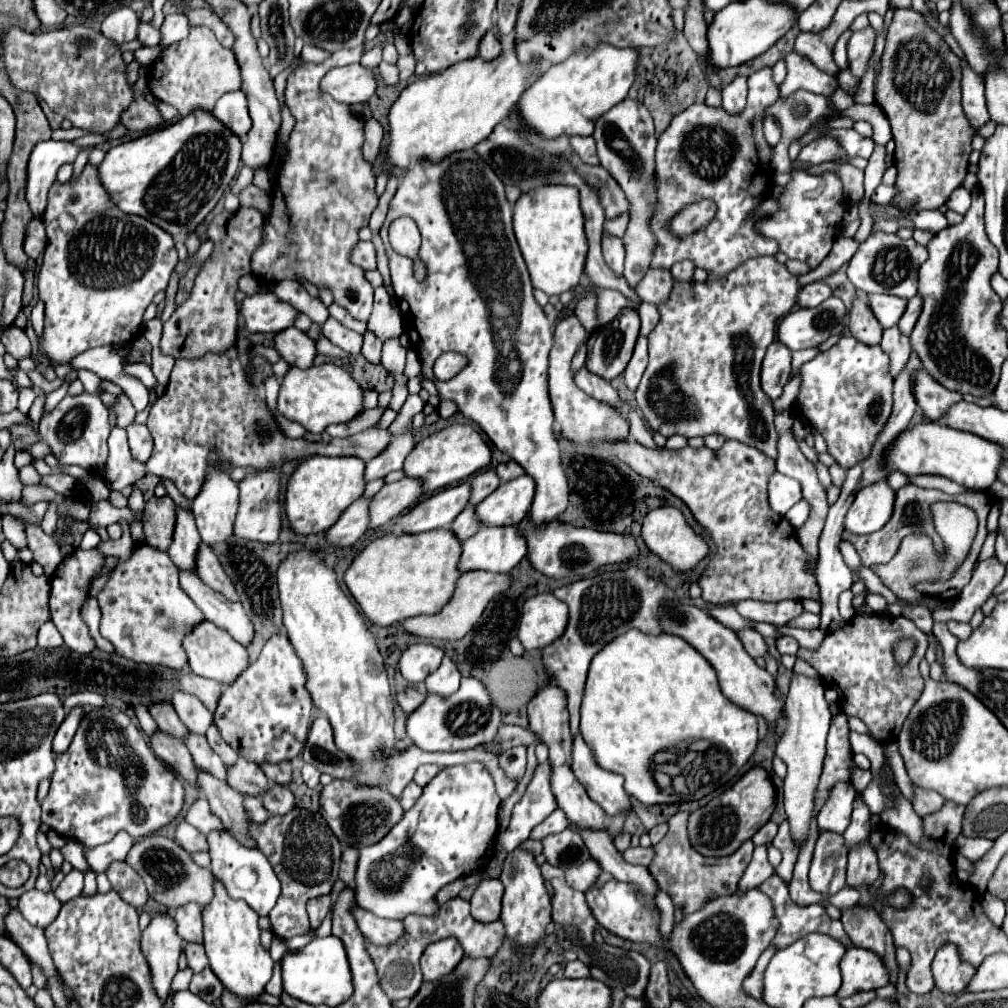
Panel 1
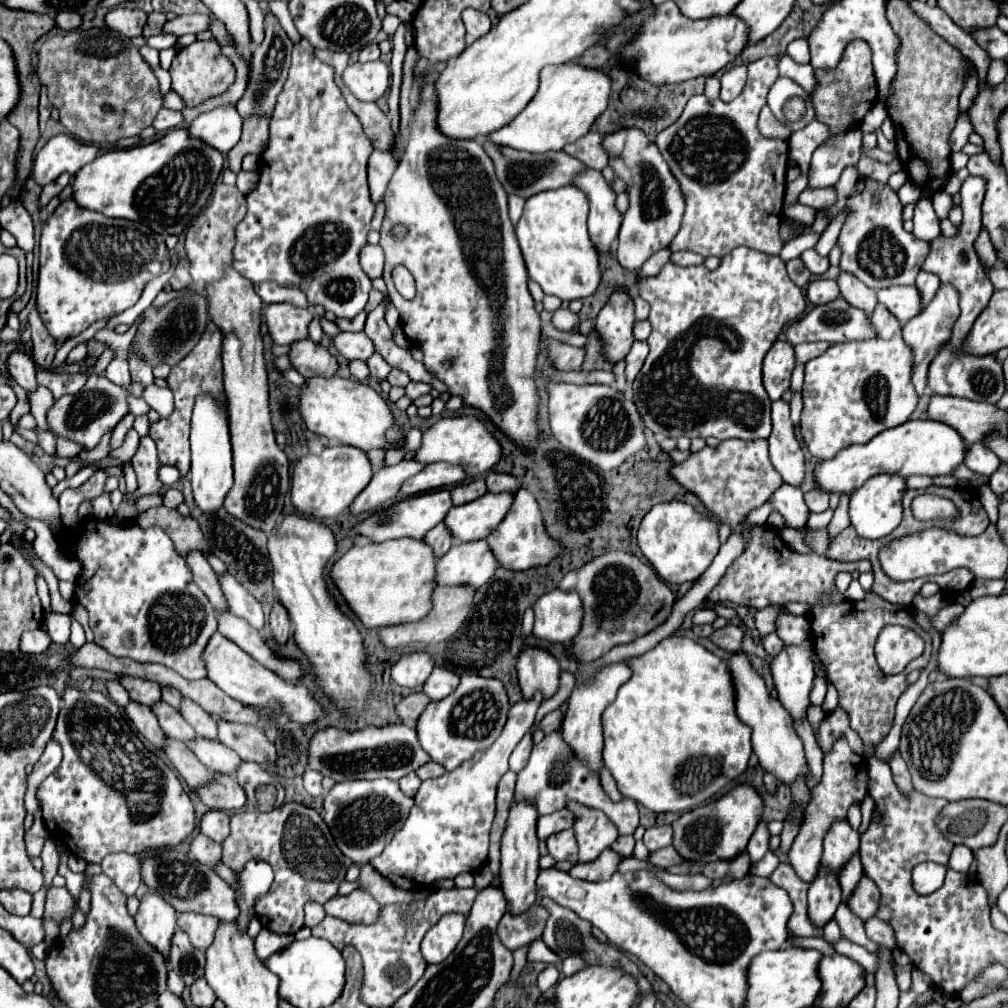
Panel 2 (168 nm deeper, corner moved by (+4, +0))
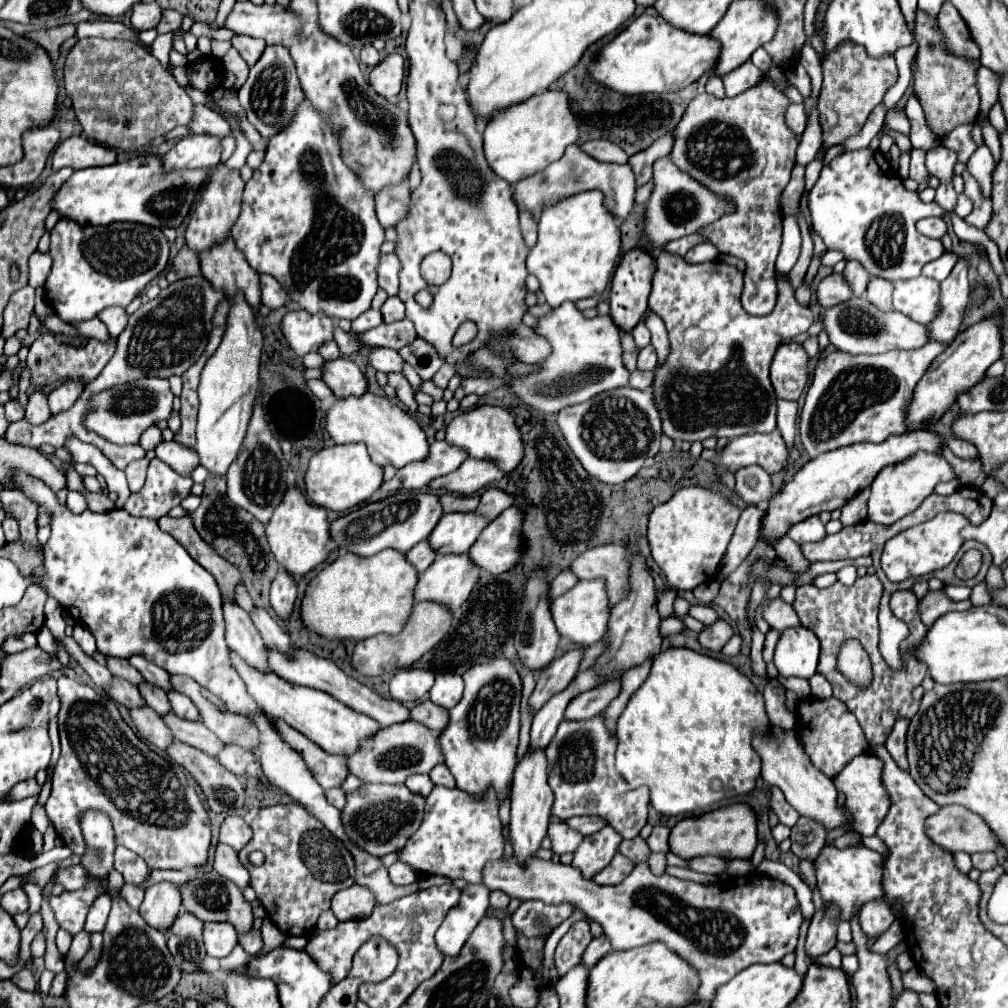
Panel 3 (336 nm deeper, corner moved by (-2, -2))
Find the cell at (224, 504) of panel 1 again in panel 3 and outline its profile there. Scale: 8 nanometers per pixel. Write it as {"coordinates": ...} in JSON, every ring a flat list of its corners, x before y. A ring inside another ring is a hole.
{"coordinates":[[238,295,234,299,228,315,230,317,228,317,226,335,216,353,208,359,198,387,200,411,196,427,196,453,200,457,200,465,218,477,226,475,246,435,246,425,250,421,252,405,260,385,258,373,260,373,260,353,262,353,262,333,260,327,256,325,254,311,250,305,246,305,244,297]]}

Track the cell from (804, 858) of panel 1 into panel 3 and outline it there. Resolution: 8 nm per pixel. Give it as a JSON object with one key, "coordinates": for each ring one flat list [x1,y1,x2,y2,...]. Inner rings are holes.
{"coordinates":[[862,753,862,755,854,757,834,777,834,783,836,783,836,789,846,795,844,809,852,815,852,823,842,825,840,829,830,829,826,839,834,841,834,839,842,837,848,831,858,831,860,835,874,835,880,821,884,819,884,813,888,811,888,795,884,793,884,787,882,787,882,761,874,753]]}

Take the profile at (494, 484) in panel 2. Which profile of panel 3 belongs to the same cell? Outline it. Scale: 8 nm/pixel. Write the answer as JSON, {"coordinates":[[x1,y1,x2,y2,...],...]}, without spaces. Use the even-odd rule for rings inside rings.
{"coordinates":[[486,487,486,491,482,493,482,501,480,501,476,513,484,513,490,519,496,519,512,503,514,503,514,499,512,499,510,493,502,491,502,489,496,489,496,487]]}

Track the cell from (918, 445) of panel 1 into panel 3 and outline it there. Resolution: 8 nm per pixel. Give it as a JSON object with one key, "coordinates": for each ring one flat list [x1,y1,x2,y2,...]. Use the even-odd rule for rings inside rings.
{"coordinates":[[914,429,906,431,902,435,892,435,882,443,868,443,868,445,852,445,844,449,834,449,828,453,822,453,816,459,810,459,790,483,784,485,782,491,774,495,770,501,766,513,768,517,764,519,764,529,762,537,778,539,786,535,788,525,798,523,810,515,818,515,820,511,834,511,842,509,860,489,870,487,870,481,888,465,896,465,900,461,910,459,918,451,926,453,942,453,944,447,944,437,928,431,928,429]]}

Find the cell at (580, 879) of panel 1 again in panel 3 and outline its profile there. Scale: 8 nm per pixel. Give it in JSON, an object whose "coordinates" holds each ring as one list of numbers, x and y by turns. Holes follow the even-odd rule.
{"coordinates":[[616,853,614,859,610,861,610,865,606,869,602,869,600,873,596,873,592,877,592,881,596,881,598,885,616,885,624,877,628,877,628,873,632,873,632,869,634,869,634,863,628,861,624,855]]}

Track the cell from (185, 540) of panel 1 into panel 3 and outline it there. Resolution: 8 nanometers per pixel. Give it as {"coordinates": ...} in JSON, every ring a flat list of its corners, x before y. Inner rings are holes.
{"coordinates":[[224,599,224,619,226,619,226,643,232,651,240,653,248,665,260,671,270,671,266,663,266,645,252,625,248,613,232,599]]}

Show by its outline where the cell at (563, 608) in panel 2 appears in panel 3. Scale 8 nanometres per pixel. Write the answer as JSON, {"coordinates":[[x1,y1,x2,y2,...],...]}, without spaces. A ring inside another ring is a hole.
{"coordinates":[[578,581,570,591,564,595,556,597,550,605,556,629,562,637,570,639,578,647,588,647,604,635,608,617,610,617,610,607,608,607,608,597,604,589,604,581]]}

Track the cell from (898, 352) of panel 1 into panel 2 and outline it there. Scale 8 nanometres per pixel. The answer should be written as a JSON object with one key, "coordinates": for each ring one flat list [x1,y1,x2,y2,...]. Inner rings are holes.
{"coordinates":[[880,303,874,307,870,321,878,329,880,339,890,339,902,329,902,323,898,323,898,319,894,319,894,315,890,315,890,311,886,311,886,307,882,307]]}

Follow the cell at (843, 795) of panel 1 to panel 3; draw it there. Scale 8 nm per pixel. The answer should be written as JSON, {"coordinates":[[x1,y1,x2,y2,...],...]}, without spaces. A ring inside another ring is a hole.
{"coordinates":[[826,845,820,855,814,861,816,865,816,877,818,877,818,889,822,893,822,899,826,903,834,903,842,911,842,919,850,919,850,915,860,909,864,903,872,899,884,899,880,889,880,877,882,877,882,855,864,847,864,845,852,845,838,849,834,845]]}

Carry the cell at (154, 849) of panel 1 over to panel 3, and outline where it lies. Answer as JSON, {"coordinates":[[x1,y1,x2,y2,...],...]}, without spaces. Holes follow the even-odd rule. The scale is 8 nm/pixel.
{"coordinates":[[198,871,196,877,190,879,188,885,180,887,182,895,182,907,184,911,192,913,200,921,228,921,236,927,238,933,244,933,252,929,252,919,250,919,250,903,242,897,242,891,232,885,226,877,220,877,216,871]]}

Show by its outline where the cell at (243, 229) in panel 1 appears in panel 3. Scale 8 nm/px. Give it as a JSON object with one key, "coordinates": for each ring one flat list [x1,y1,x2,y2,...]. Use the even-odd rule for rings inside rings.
{"coordinates":[[220,163,218,167,212,169,208,183,198,197,196,211,194,211,194,215,188,223,188,231,186,231,186,245,194,253,210,251,212,247,222,245,230,237,232,225,236,223,240,209,242,209,242,193,244,193,244,181,240,179,238,171,228,169,224,163]]}

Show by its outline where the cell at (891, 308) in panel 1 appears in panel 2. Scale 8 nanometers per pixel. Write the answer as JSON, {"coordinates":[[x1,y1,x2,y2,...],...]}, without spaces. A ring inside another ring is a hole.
{"coordinates":[[914,285,882,289,878,291,878,301,886,305,888,311,892,311,892,315,898,317,900,323,906,323,922,311,922,297,918,295,918,289]]}

